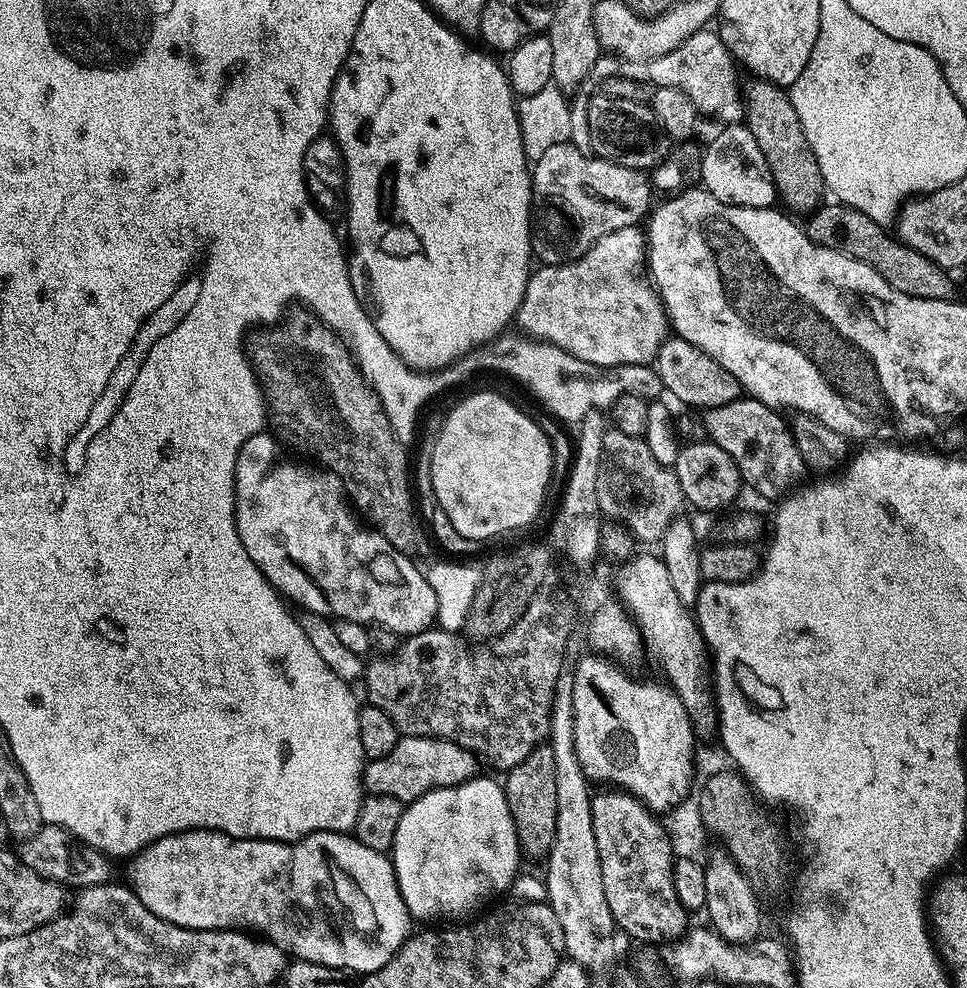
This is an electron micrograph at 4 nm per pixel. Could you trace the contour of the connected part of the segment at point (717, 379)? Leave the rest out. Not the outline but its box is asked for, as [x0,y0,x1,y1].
[654,338,741,410]

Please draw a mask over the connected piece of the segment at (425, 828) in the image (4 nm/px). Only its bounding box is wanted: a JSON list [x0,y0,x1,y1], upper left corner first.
[390,778,522,922]

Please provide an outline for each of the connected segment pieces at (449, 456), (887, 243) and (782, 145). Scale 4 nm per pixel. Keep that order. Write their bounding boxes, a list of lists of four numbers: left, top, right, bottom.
[[426,392,553,542],[804,202,948,299],[742,78,826,214]]

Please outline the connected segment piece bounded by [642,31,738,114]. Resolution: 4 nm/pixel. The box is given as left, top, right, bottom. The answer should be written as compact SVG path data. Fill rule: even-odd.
M703 31L690 34L675 52L656 56L642 68L648 83L656 88L682 88L691 100L695 100L696 111L700 114L720 112L738 100L737 93L735 96L734 93L727 92L728 72L724 67L727 66L729 57L726 49L715 35L706 35Z

